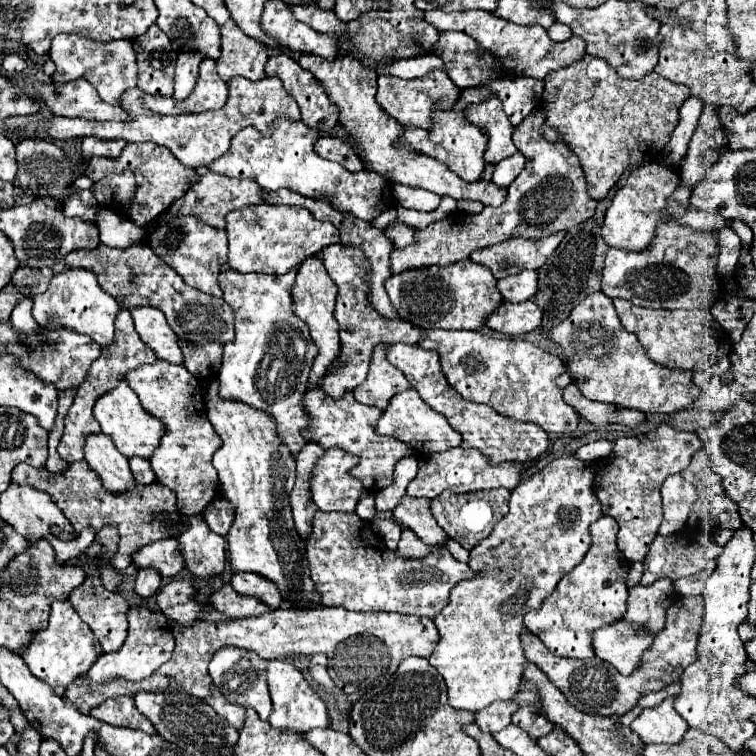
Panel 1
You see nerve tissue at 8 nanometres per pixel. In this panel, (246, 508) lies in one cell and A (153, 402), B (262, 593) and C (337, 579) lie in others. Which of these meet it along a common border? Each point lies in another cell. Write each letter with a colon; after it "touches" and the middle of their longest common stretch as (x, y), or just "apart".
A: touches (217, 434)
B: touches (265, 578)
C: touches (309, 574)

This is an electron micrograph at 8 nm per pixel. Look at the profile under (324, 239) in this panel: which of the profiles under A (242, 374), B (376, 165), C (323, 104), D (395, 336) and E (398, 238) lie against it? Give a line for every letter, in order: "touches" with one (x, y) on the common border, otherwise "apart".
A: touches (262, 272)
B: apart
C: apart
D: touches (329, 244)
E: apart

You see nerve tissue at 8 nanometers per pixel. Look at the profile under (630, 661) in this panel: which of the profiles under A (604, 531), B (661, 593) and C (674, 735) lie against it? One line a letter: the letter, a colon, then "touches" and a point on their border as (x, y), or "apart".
A: touches (600, 628)
B: touches (638, 626)
C: apart

